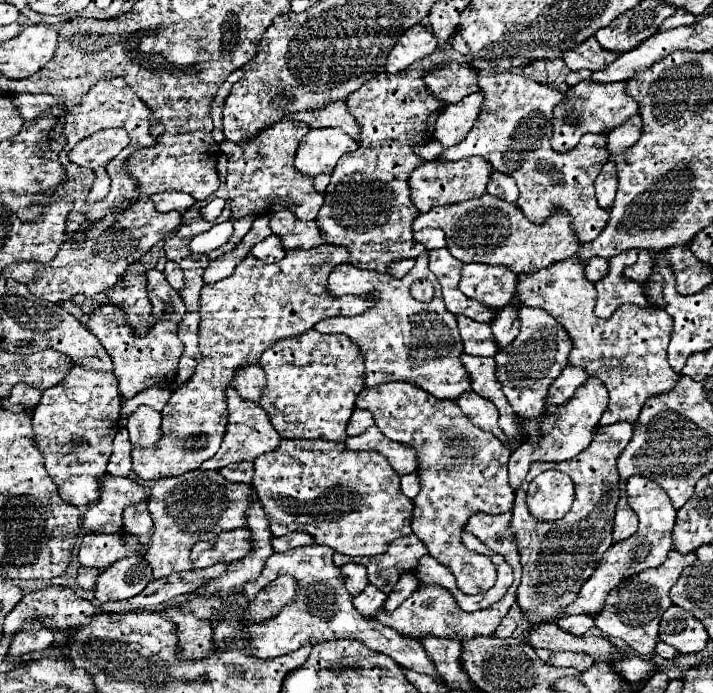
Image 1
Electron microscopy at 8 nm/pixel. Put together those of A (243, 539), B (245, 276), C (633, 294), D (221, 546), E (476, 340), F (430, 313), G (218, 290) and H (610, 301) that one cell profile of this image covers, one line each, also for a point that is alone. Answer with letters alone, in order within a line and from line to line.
A D
B G
C H
E
F

